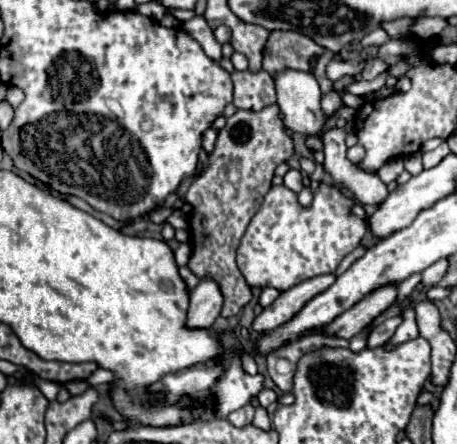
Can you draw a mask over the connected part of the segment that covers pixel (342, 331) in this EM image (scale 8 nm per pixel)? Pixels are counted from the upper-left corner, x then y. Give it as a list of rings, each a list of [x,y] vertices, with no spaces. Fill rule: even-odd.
[[[389,284],[389,288],[379,288],[377,292],[371,292],[361,302],[357,302],[351,310],[343,312],[323,330],[323,336],[339,336],[345,340],[351,340],[355,334],[359,334],[363,328],[367,328],[381,312],[385,312],[397,298],[397,286]]]

